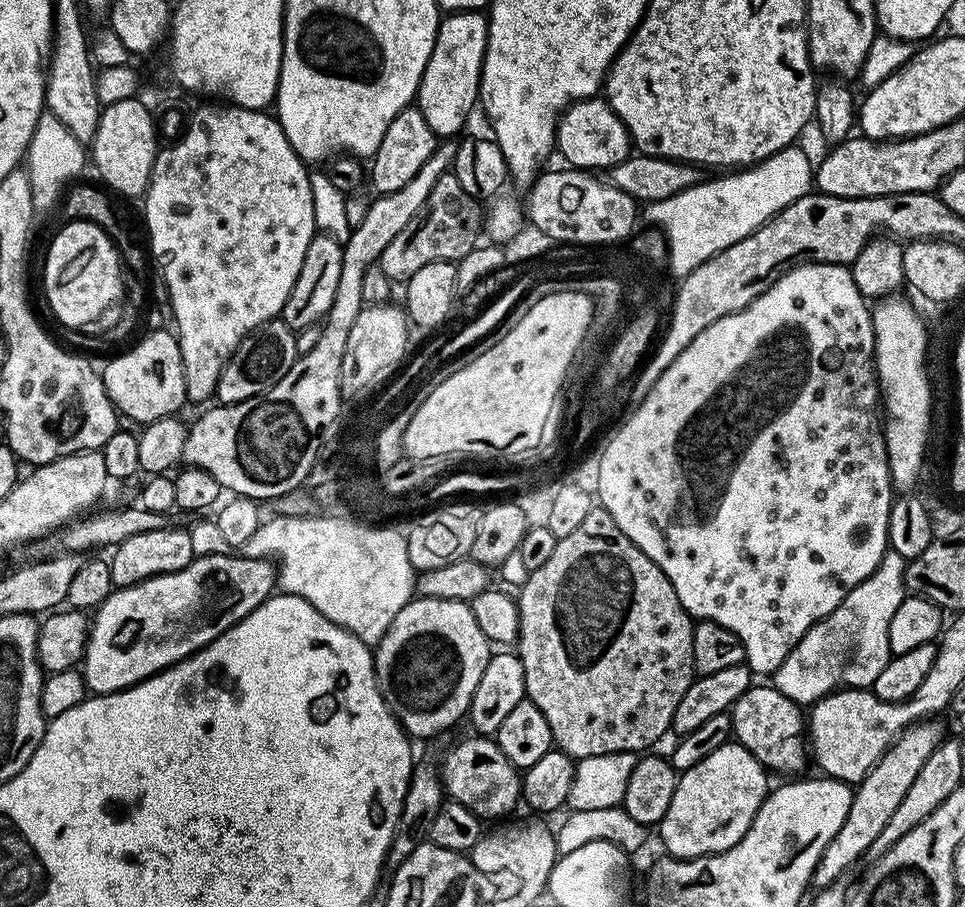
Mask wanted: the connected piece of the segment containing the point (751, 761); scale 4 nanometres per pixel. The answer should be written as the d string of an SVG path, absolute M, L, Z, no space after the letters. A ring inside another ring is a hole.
M739 742L718 746L698 766L679 773L674 798L670 798L670 810L666 810L658 825L660 840L668 851L665 853L678 860L693 860L730 850L750 830L754 814L758 814L770 791L767 775L764 765Z

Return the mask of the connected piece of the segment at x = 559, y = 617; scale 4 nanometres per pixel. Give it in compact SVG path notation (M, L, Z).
M593 506L586 514L586 519L574 530L574 534L566 534L559 537L554 546L554 552L542 566L527 573L528 581L523 581L521 596L518 601L520 612L520 630L518 637L518 655L522 662L522 670L526 674L527 699L542 710L546 722L550 722L550 734L553 745L559 751L565 752L572 757L573 761L579 762L595 756L609 756L615 752L643 753L651 744L656 744L664 735L669 735L674 718L674 710L678 710L678 702L682 702L682 694L691 686L694 679L692 666L692 630L694 627L693 617L678 602L678 594L674 594L674 586L666 578L666 574L654 561L610 518L610 514L599 506Z

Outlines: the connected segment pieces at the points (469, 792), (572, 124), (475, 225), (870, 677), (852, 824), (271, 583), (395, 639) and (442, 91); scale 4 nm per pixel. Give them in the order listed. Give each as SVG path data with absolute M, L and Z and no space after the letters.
M479 734L469 735L469 740L460 740L448 753L444 760L439 761L440 781L444 783L444 791L453 800L457 800L466 810L470 810L475 816L487 818L487 816L504 816L512 812L522 800L520 791L521 773L512 765L510 758L502 754L502 750L496 744L495 739Z
M593 98L569 104L556 125L556 148L571 167L581 170L607 170L630 154L630 137L607 99Z
M454 174L438 178L434 182L434 190L430 190L430 198L426 198L424 208L406 222L406 227L398 233L398 238L382 250L378 261L380 268L393 282L406 282L422 266L430 266L430 262L458 262L470 254L470 250L478 247L479 236L482 236L481 201L476 200L466 190L462 190L462 182Z
M887 551L880 559L878 567L869 574L858 586L854 586L842 598L842 602L829 616L817 622L805 636L796 643L794 650L786 654L782 666L774 673L774 686L786 698L798 705L811 706L833 691L837 686L849 688L871 689L872 684L886 670L888 661L892 659L890 650L890 618L894 618L894 610L904 600L904 570L906 562L894 551Z
M929 718L911 724L897 736L892 746L884 751L882 759L866 774L866 778L855 785L852 801L850 802L850 814L846 814L846 822L842 822L842 830L834 834L830 846L822 854L818 866L812 875L811 887L819 890L829 888L831 884L841 879L840 875L855 862L859 856L868 856L870 846L878 834L890 822L890 814L898 810L902 798L906 798L906 790L910 790L914 778L918 778L918 770L926 766L926 758L934 754L934 750L940 744L942 733L936 725L935 719Z
M243 554L228 555L232 556L196 556L182 570L151 576L137 584L113 590L106 602L95 609L92 629L86 632L86 643L82 648L82 671L87 691L97 696L108 696L149 680L164 668L193 656L198 649L214 642L227 628L234 627L263 600L273 595L278 584L278 572L271 559Z
M420 596L409 600L402 610L398 610L398 618L390 622L386 634L375 645L376 681L382 698L388 701L388 708L409 737L436 736L467 717L474 690L482 679L482 670L486 670L489 655L490 641L479 629L471 603Z
M483 11L454 12L441 19L434 50L430 50L414 101L422 118L426 118L426 126L430 126L438 138L459 137L472 107L477 107L487 37L488 18Z

